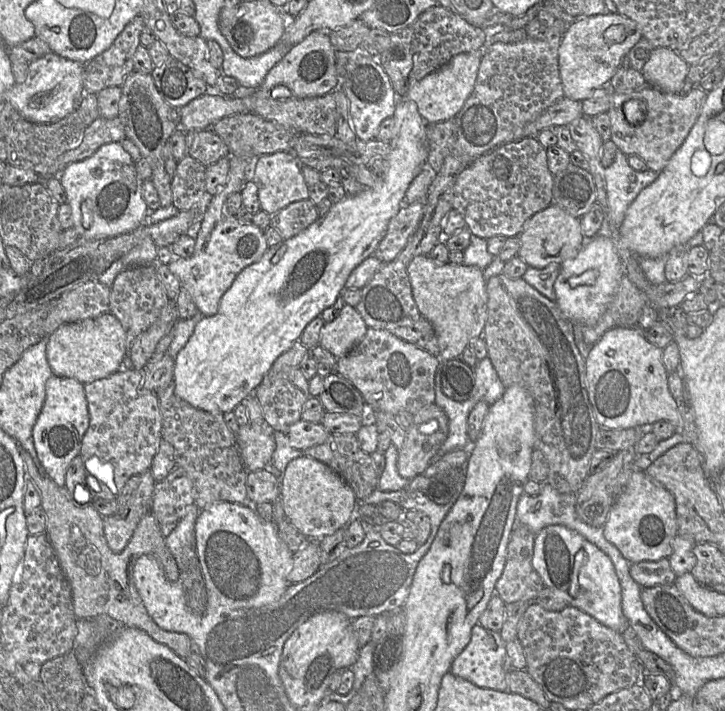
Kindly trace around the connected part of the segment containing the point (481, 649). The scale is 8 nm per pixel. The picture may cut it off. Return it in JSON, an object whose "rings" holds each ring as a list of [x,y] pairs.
{"rings":[[[476,624],[471,630],[470,641],[463,651],[453,660],[450,672],[479,688],[508,692],[507,672],[512,669],[506,652],[506,642],[500,633],[485,629]]]}

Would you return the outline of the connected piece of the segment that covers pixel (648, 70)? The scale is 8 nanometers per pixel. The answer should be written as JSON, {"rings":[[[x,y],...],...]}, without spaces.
{"rings":[[[658,47],[651,52],[641,73],[650,86],[664,92],[681,94],[688,70],[689,65],[679,55],[679,51]]]}

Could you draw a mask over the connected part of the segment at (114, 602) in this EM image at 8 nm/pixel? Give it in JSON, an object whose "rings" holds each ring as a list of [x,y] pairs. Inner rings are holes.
{"rings":[[[23,450],[21,456],[25,469],[40,493],[40,507],[47,516],[45,534],[71,587],[76,617],[87,619],[106,614],[120,621],[125,627],[146,632],[156,642],[169,647],[178,656],[186,658],[194,642],[185,633],[164,630],[152,620],[130,577],[132,562],[139,556],[150,555],[156,559],[167,580],[176,582],[180,579],[178,564],[166,546],[155,516],[151,512],[143,516],[124,550],[115,553],[109,547],[104,534],[103,516],[94,505],[77,506],[70,500],[67,489],[57,485],[39,461],[33,461],[30,454]]]}

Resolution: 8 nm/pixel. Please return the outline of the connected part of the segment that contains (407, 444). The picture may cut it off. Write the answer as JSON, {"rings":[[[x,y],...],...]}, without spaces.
{"rings":[[[431,404],[420,409],[407,432],[397,460],[398,473],[411,480],[422,475],[436,460],[442,444],[449,433],[449,420],[442,408]]]}

